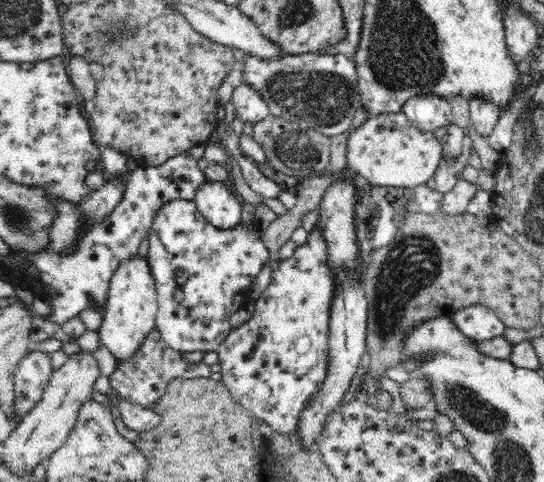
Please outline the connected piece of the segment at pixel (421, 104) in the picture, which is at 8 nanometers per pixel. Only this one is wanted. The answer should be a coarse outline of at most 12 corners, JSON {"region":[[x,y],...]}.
{"region":[[418,95],[402,113],[411,124],[435,131],[452,121],[451,99]]}

